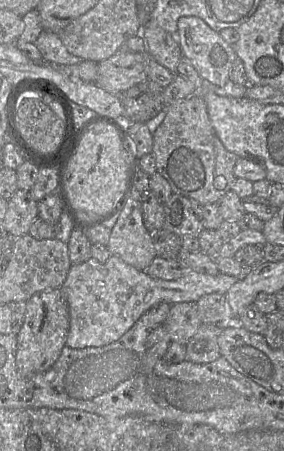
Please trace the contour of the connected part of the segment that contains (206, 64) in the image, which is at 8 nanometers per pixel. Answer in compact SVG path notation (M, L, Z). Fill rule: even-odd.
M183 16L178 19L178 44L182 56L196 69L202 79L223 86L230 80L230 70L237 58L234 46L228 44L205 21L195 16Z

